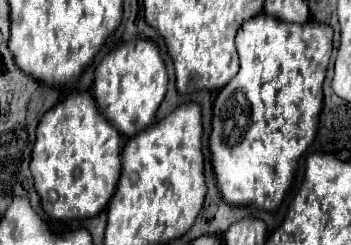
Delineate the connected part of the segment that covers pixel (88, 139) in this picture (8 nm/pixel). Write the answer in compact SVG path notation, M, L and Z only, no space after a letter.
M90 91L70 93L56 107L46 111L38 123L36 143L32 149L32 163L30 163L34 189L40 195L42 209L46 211L46 215L56 221L70 221L70 219L88 219L106 209L120 179L120 165L122 165L120 143L122 143L120 133L116 131L116 127L112 127L112 123L108 123L100 115Z

